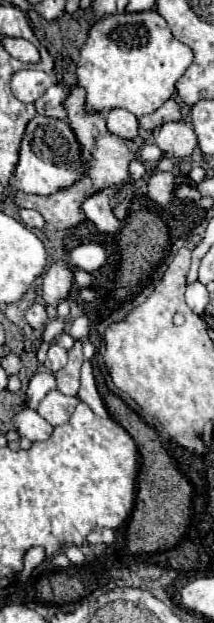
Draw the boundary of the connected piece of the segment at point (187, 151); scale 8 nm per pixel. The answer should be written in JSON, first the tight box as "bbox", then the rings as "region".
{"bbox":[155,122,197,160],"region":[[[167,122],[155,136],[155,144],[163,150],[165,156],[181,160],[191,156],[193,148],[197,146],[197,136],[193,128],[183,122]]]}

